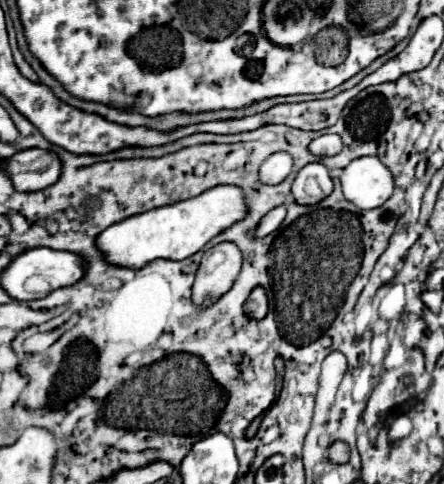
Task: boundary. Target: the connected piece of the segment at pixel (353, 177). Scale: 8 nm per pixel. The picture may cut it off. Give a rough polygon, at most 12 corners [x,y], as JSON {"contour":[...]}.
{"contour":[[358,157],[340,175],[358,209],[380,207],[394,191],[378,157]]}

